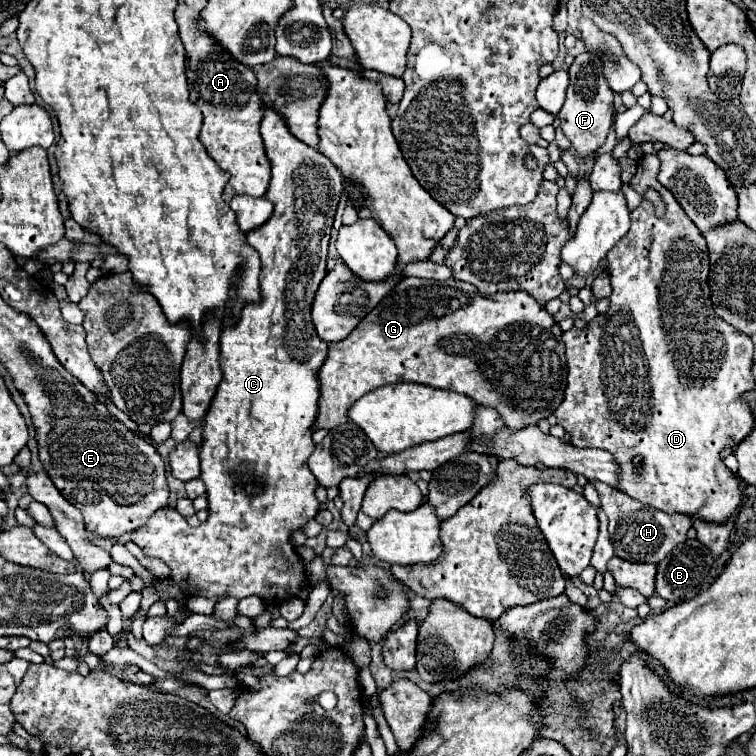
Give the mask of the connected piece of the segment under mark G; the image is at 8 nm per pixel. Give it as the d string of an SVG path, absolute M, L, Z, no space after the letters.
M401 278L397 286L361 320L361 324L341 342L329 344L327 362L321 366L321 400L315 430L331 430L347 422L347 410L363 394L395 384L417 382L439 390L469 396L479 406L491 406L499 412L507 428L525 428L549 418L563 402L567 384L565 344L555 318L527 292L505 292L481 296L477 288L459 280L421 280Z

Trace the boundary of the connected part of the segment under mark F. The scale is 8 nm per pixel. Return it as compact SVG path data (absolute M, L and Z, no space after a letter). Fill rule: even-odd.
M583 52L569 66L567 100L557 116L561 120L561 130L569 138L575 152L581 158L595 158L595 152L605 144L613 124L613 90L605 84L605 78L601 76L601 60L595 54Z

